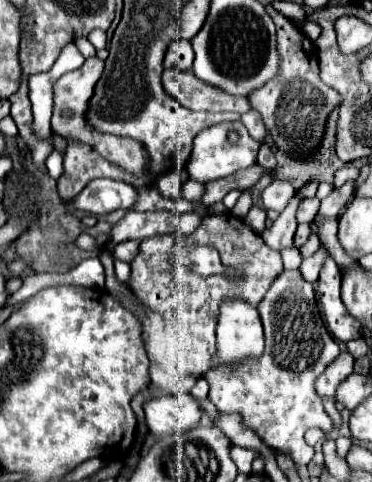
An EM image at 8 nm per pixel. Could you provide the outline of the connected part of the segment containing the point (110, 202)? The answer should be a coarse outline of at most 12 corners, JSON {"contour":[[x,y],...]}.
{"contour":[[97,178],[73,200],[75,210],[109,214],[131,210],[131,184]]}

